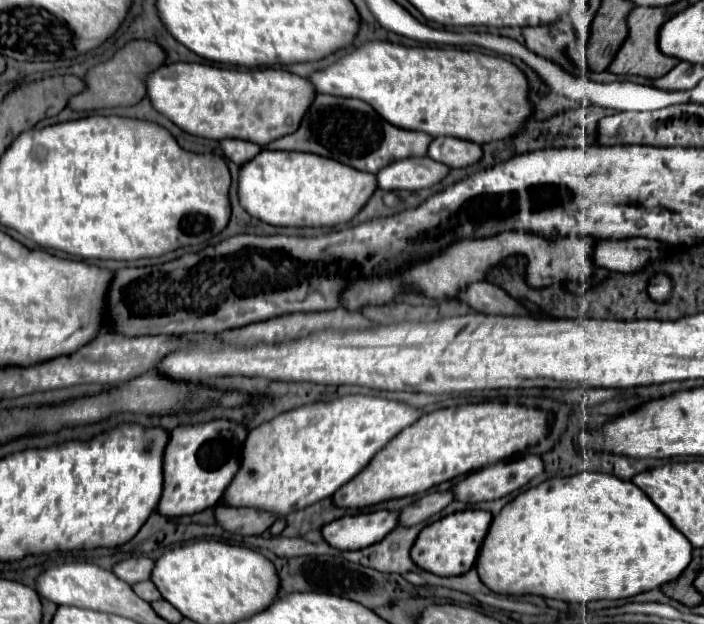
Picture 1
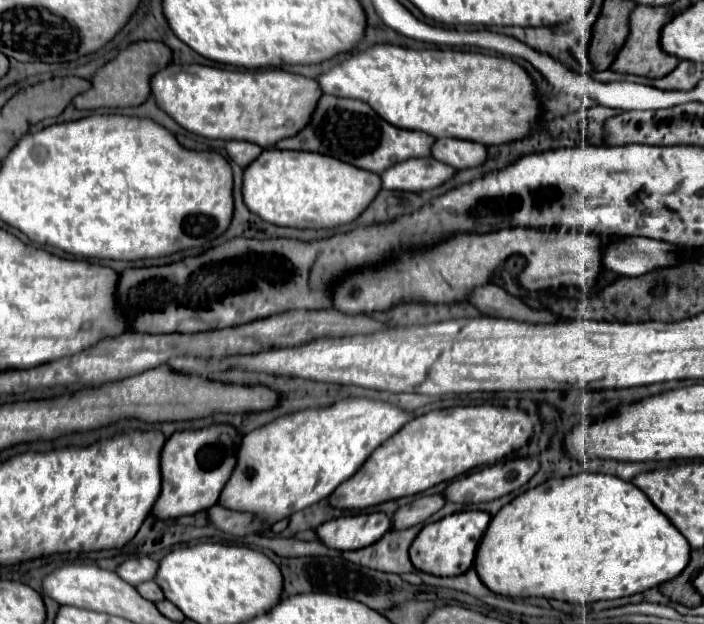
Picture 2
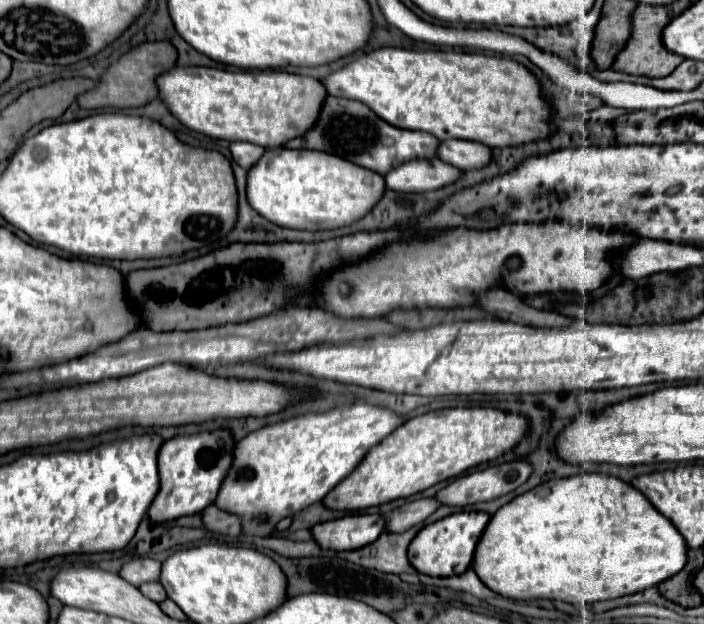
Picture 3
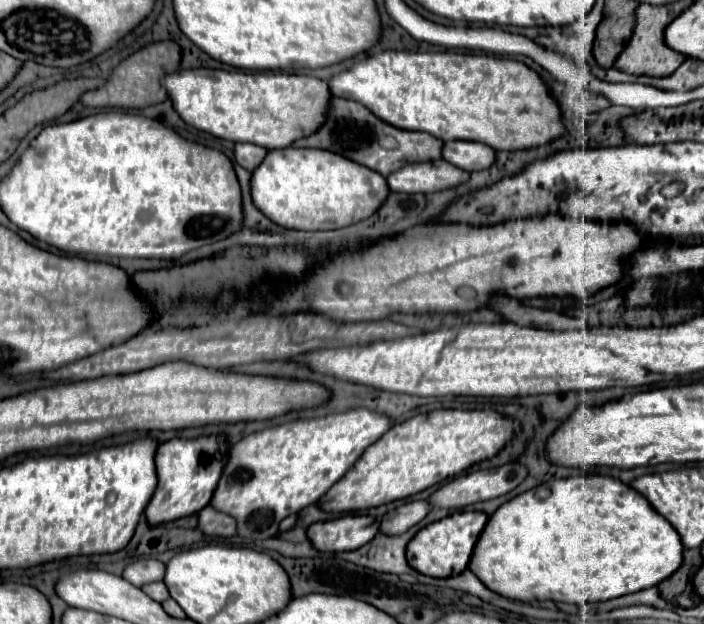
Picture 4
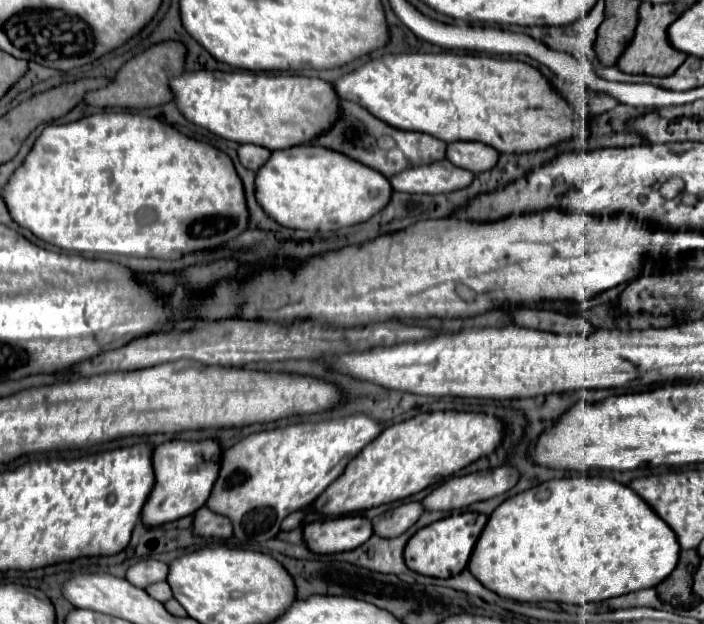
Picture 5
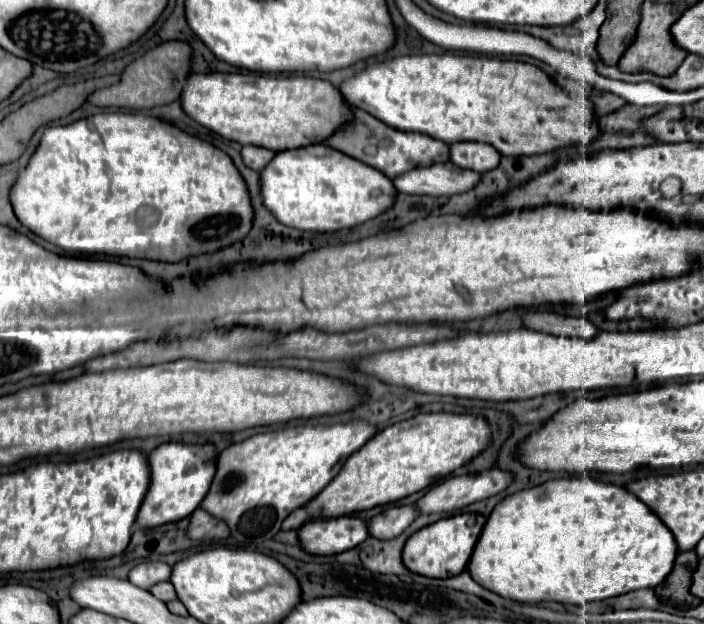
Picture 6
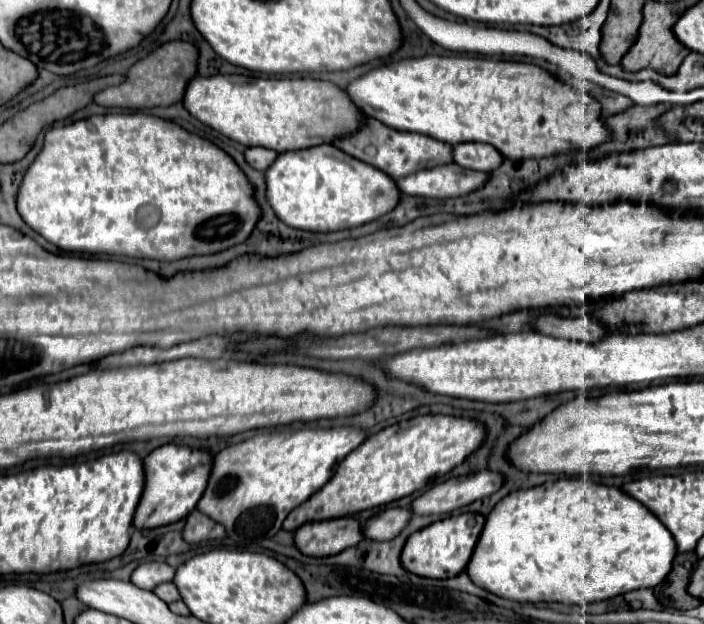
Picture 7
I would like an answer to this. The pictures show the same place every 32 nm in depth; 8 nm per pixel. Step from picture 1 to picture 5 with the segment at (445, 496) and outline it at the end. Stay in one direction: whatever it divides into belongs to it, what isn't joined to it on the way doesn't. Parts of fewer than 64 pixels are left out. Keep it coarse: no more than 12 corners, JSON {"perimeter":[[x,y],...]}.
{"perimeter":[[420,502],[384,512],[374,534],[394,538],[406,532],[424,512]]}

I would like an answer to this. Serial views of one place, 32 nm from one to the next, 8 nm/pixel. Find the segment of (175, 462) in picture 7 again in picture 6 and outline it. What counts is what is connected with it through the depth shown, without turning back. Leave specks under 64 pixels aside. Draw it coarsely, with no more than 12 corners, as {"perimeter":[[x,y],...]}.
{"perimeter":[[210,444],[148,454],[152,488],[136,522],[156,528],[200,506],[216,472]]}

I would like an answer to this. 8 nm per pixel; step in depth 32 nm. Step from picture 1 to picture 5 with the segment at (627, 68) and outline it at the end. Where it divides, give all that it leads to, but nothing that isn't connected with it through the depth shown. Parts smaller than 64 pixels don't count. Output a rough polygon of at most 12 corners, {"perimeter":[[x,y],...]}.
{"perimeter":[[672,4],[640,6],[618,60],[628,74],[670,76],[688,54],[668,40]]}

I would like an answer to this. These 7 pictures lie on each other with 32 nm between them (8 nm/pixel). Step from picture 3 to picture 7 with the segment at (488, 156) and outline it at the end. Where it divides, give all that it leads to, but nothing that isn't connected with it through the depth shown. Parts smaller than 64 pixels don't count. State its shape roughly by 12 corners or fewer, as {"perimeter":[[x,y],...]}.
{"perimeter":[[490,144],[454,146],[454,162],[492,172],[504,156]]}

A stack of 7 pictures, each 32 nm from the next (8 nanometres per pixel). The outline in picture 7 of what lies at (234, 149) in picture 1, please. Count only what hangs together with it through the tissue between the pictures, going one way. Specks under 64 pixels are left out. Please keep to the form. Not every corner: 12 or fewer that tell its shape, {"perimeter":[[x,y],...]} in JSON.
{"perimeter":[[248,148],[244,152],[248,164],[266,170],[278,152],[266,148]]}

